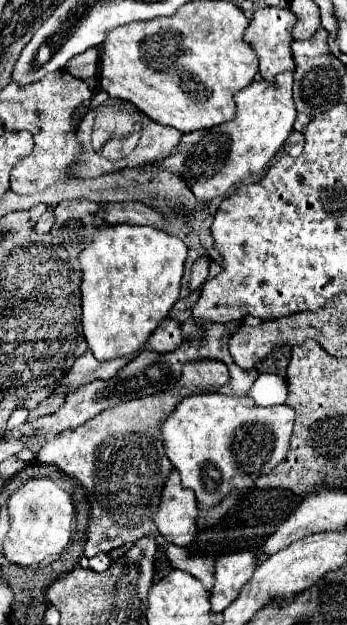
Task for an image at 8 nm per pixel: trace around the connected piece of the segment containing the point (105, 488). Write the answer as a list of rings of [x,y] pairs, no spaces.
[[[190,361],[182,367],[182,395],[174,391],[158,391],[158,395],[118,403],[98,417],[88,419],[82,427],[62,431],[54,439],[46,441],[44,447],[38,451],[36,461],[46,465],[56,465],[66,475],[78,479],[84,487],[88,501],[90,501],[90,523],[88,523],[88,539],[84,545],[84,555],[94,557],[98,551],[108,553],[110,549],[132,545],[136,539],[144,535],[156,537],[158,545],[166,549],[170,563],[176,569],[182,569],[194,575],[206,591],[214,587],[214,561],[210,557],[190,555],[186,547],[170,545],[162,539],[154,525],[154,509],[160,503],[162,485],[172,471],[172,463],[168,461],[160,437],[160,423],[168,417],[168,413],[182,401],[186,395],[198,391],[214,391],[220,389],[230,381],[230,373],[226,363],[222,361]]]

